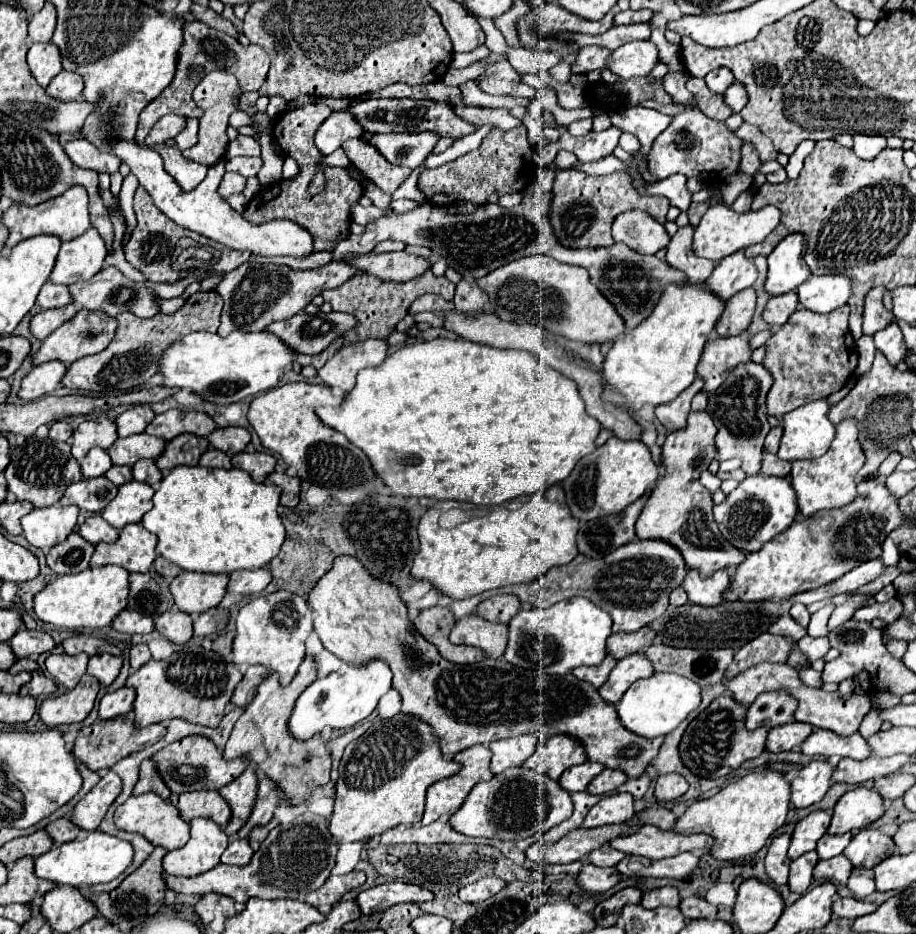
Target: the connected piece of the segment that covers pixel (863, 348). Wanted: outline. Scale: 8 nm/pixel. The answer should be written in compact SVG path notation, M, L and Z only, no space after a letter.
M862 336L860 340L856 340L856 348L858 348L858 368L856 368L856 376L864 376L866 372L870 372L872 362L874 362L874 340L872 336Z

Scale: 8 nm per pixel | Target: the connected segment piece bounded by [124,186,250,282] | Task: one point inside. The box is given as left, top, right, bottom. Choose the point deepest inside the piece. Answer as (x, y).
(150, 248)

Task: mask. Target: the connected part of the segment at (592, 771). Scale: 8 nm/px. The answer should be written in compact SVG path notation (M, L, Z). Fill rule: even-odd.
M584 762L578 766L572 766L570 770L566 770L560 776L560 784L564 790L568 792L578 792L578 790L586 790L586 786L590 784L590 780L600 774L604 770L602 764L598 762Z

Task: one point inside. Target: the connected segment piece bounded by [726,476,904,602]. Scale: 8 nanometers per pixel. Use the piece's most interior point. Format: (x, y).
(816, 550)

